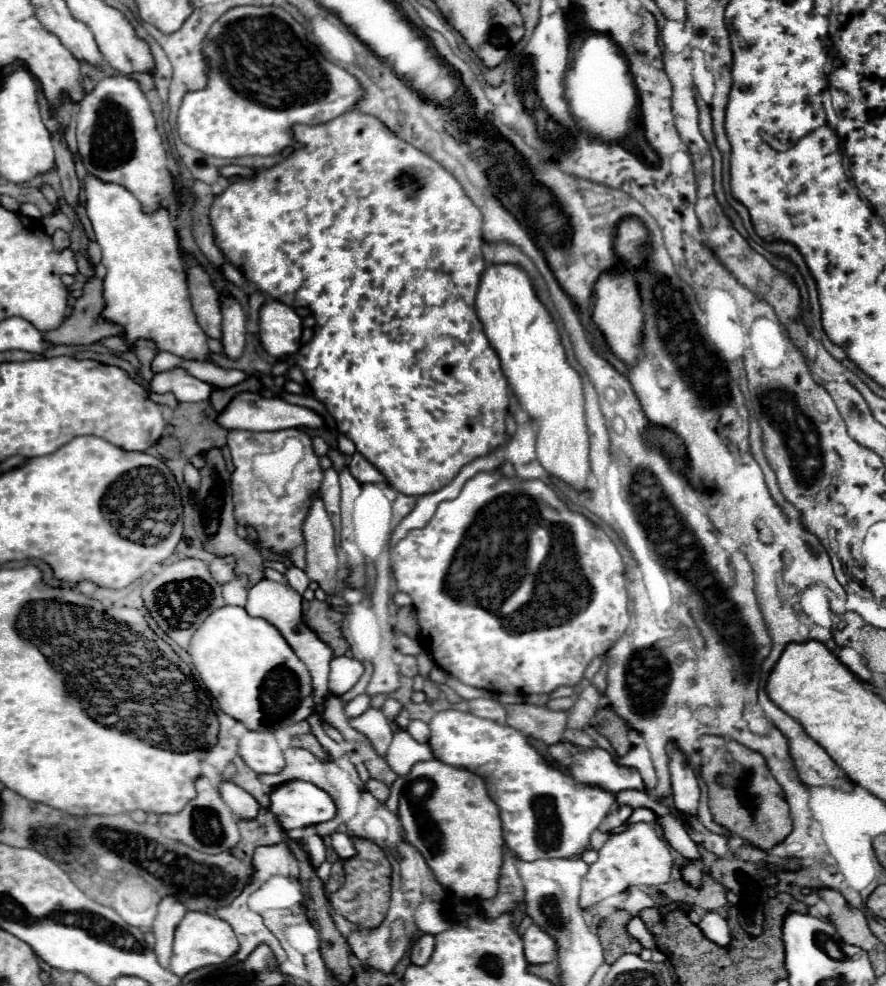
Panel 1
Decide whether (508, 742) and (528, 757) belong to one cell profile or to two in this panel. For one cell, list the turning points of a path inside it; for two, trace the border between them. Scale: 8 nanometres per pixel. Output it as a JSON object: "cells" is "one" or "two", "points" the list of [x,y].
{"cells":"one","points":[[518,752]]}

